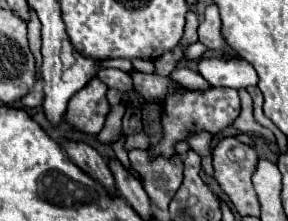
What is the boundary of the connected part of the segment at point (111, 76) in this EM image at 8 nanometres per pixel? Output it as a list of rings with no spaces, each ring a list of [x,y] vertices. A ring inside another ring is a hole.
[[[102,68],[98,72],[98,78],[108,86],[108,88],[116,88],[120,92],[130,92],[132,90],[132,78],[128,72],[116,70],[116,68]]]

